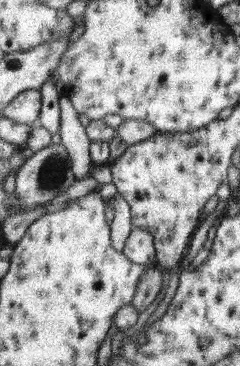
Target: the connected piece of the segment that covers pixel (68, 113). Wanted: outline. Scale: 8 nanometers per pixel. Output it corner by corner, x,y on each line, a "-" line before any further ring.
61,96
61,139
73,161
73,175
76,179
89,179
91,174
90,145
91,141
81,125
79,113
69,101
69,97

